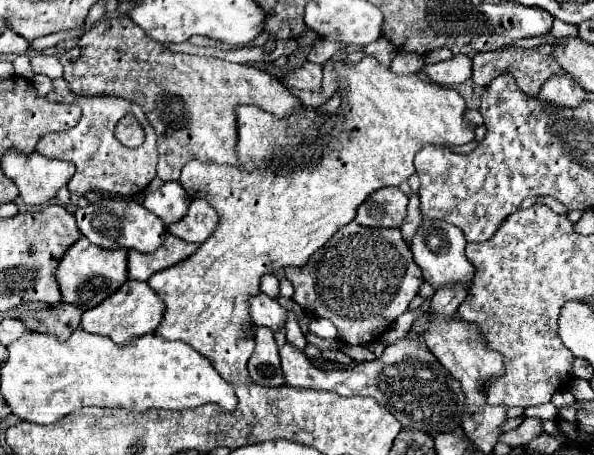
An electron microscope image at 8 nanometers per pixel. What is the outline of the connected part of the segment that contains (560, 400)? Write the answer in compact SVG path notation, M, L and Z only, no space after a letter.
M563 389L557 391L557 393L553 395L553 399L551 399L551 403L553 403L555 407L559 407L559 409L561 409L561 407L567 407L567 405L573 405L575 401L577 401L577 399L573 397L573 393L571 393L571 391L563 391Z

